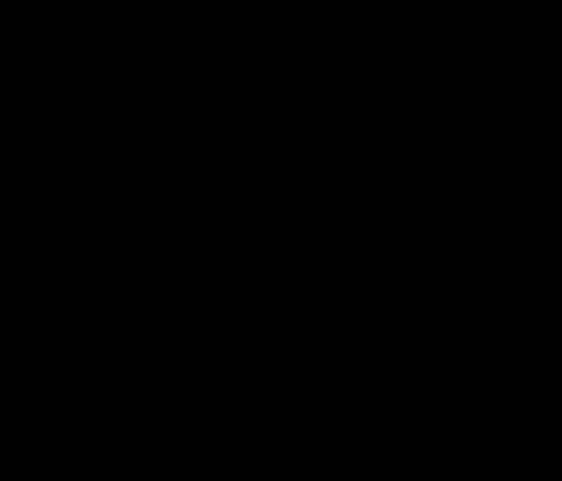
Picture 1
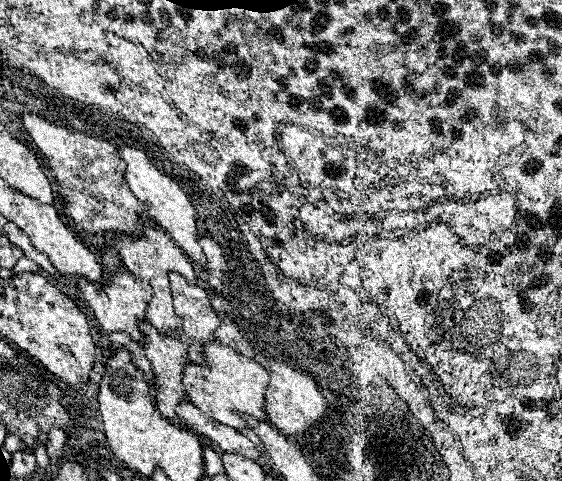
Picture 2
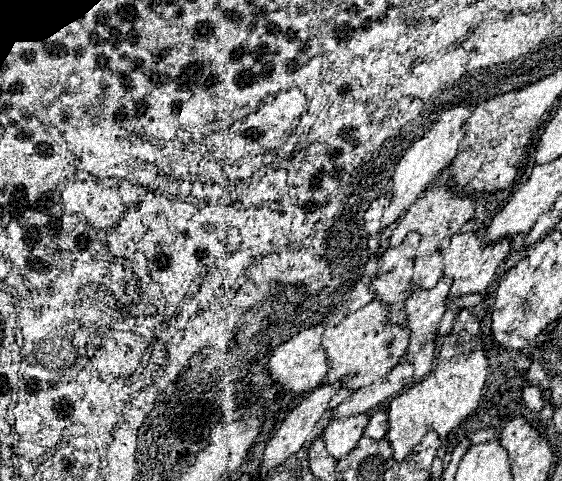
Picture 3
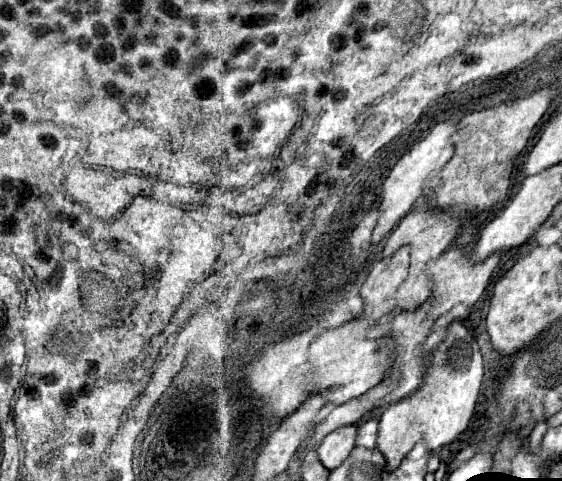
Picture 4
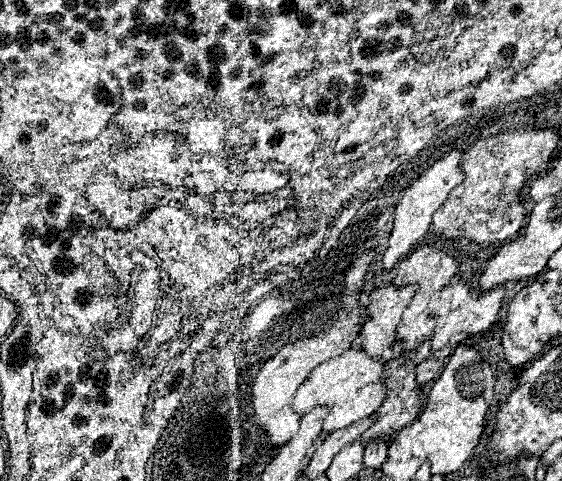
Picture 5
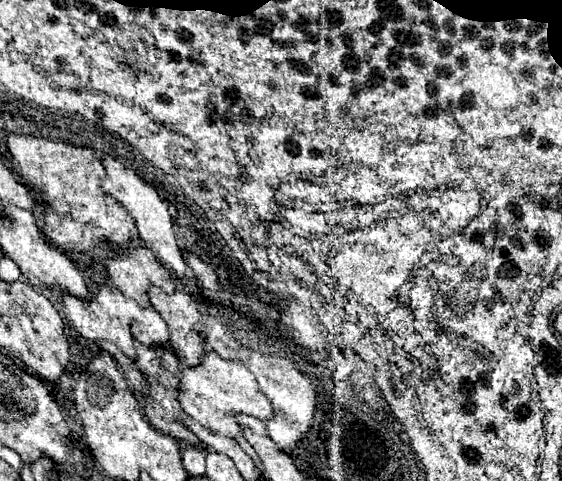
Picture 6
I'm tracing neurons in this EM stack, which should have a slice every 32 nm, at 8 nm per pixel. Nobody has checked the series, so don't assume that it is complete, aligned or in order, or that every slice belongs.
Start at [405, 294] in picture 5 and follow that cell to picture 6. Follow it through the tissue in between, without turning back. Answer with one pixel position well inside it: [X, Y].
[178, 309]

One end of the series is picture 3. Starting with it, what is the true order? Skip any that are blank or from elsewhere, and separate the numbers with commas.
3, 2, 4, 6, 5

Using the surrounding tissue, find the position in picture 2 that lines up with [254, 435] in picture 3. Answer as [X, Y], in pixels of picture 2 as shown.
[331, 471]

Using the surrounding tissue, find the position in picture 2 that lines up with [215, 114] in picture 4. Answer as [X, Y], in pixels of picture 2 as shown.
[365, 141]

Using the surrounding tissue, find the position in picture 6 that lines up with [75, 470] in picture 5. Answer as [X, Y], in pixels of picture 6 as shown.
[495, 478]

